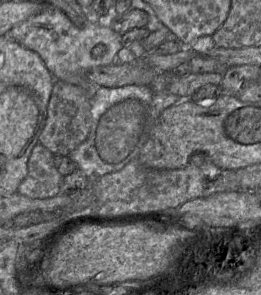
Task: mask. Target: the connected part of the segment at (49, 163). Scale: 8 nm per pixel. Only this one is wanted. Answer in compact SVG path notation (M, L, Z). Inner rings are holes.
M37 143L28 159L28 173L17 192L32 199L47 199L60 193L63 176L54 165L54 154Z

